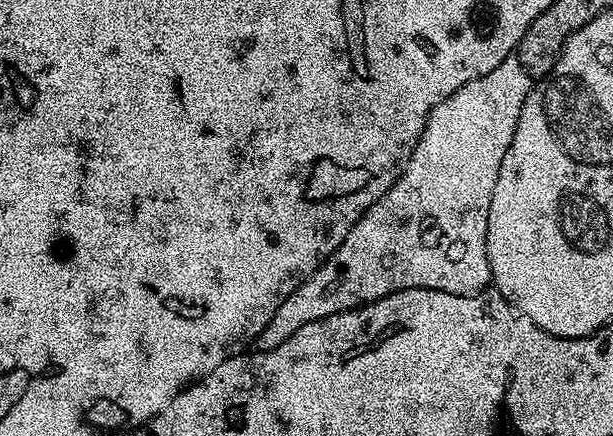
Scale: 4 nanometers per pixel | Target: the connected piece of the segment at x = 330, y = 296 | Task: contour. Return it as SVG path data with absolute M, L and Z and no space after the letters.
M513 53L506 57L506 61L502 61L502 65L490 69L490 73L486 73L482 77L474 77L474 81L466 81L466 85L462 85L462 89L450 93L450 97L446 97L446 101L438 104L428 115L422 137L413 149L410 161L404 167L404 172L393 181L392 187L386 194L378 197L378 201L374 201L374 205L370 205L370 209L366 209L366 213L352 226L350 233L346 233L342 245L338 245L338 249L334 249L332 256L325 259L320 268L306 282L295 287L290 293L290 297L286 297L286 301L282 301L282 305L278 305L278 309L274 309L274 317L270 317L266 329L262 329L262 333L258 333L258 337L254 341L255 350L269 351L274 349L278 345L282 345L282 341L286 341L286 337L294 337L294 333L298 333L298 329L302 329L302 325L310 325L310 321L318 321L322 317L330 317L334 313L352 311L355 307L364 307L367 303L378 301L390 293L398 293L402 289L438 289L442 293L454 293L455 295L475 295L485 290L492 282L492 274L488 264L488 214L490 213L490 201L494 197L494 181L498 181L498 169L502 169L502 157L506 157L506 149L510 149L510 141L514 141L514 129L518 125L522 105L526 105L526 97L531 93L533 86L534 80L531 75L526 73L519 54Z

